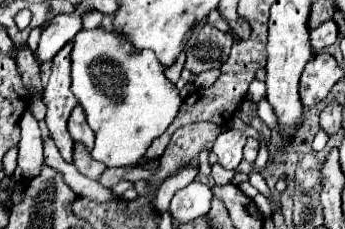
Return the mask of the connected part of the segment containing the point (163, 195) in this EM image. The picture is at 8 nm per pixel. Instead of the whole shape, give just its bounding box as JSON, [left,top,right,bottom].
[155,161,199,213]

